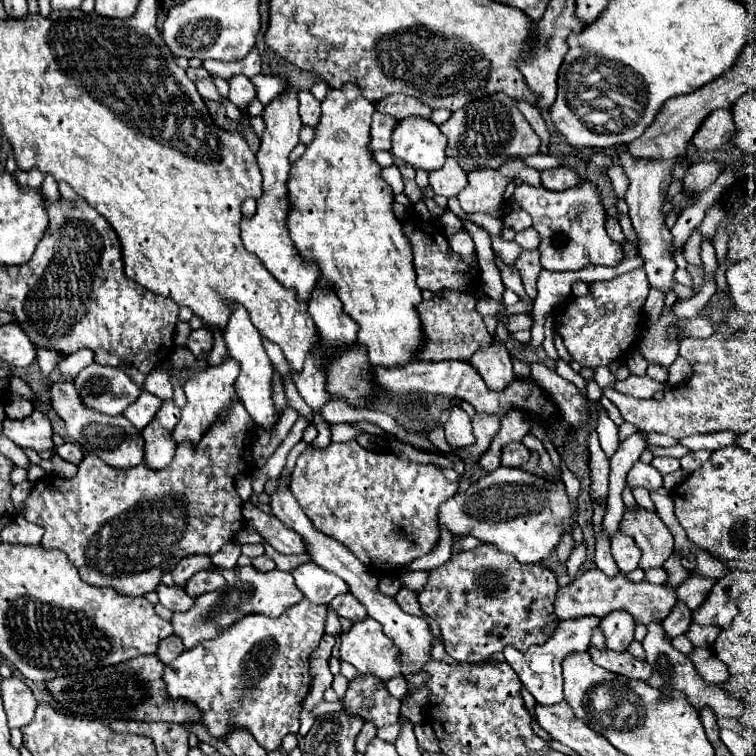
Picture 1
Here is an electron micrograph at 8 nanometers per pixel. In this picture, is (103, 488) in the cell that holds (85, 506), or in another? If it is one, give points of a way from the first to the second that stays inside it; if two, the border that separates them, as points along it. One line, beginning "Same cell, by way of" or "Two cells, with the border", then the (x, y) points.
Same cell, by way of (89, 511)

